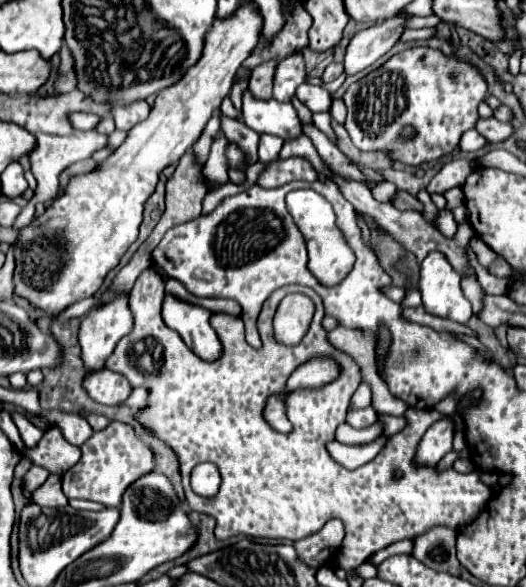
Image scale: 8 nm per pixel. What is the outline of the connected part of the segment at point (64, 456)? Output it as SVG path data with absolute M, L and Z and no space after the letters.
M51 425L41 437L41 443L37 443L37 447L33 449L25 447L23 455L31 459L33 465L45 467L55 475L63 475L69 467L73 467L79 461L81 449L77 445L71 445L63 437L63 431L59 427Z

